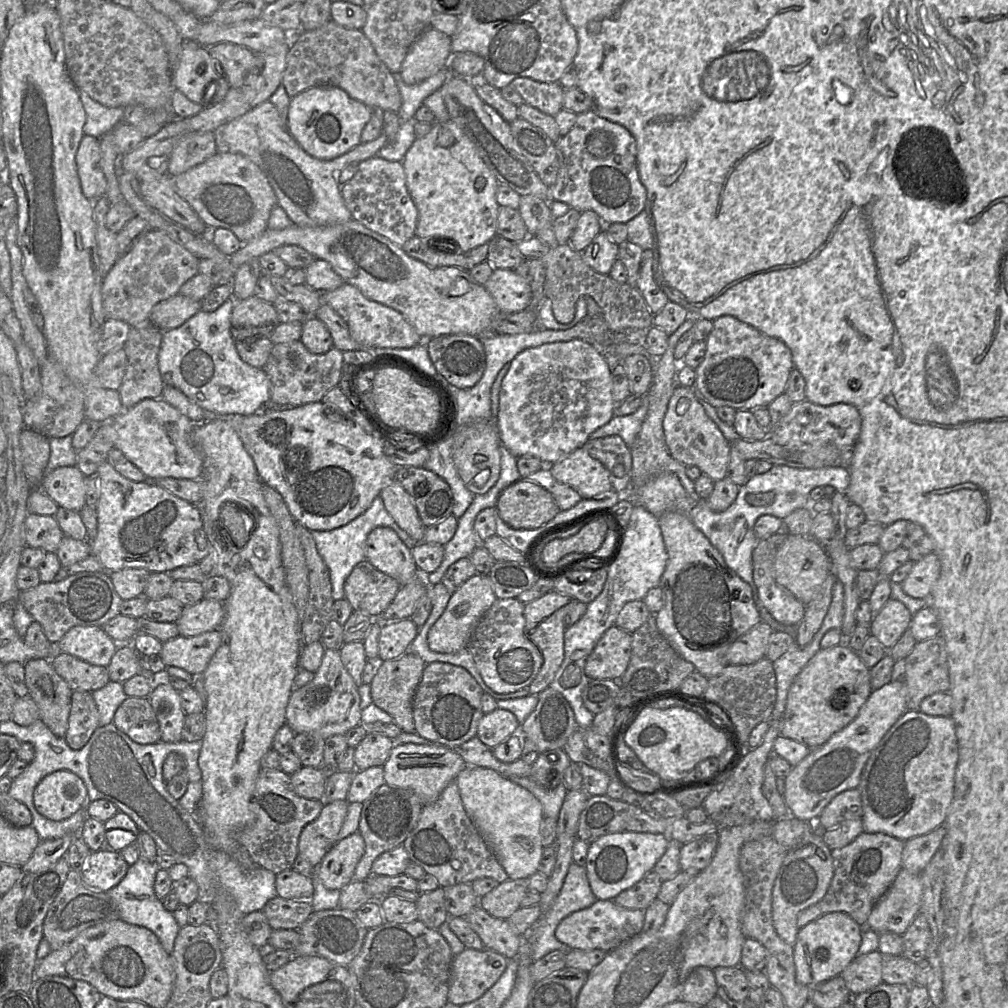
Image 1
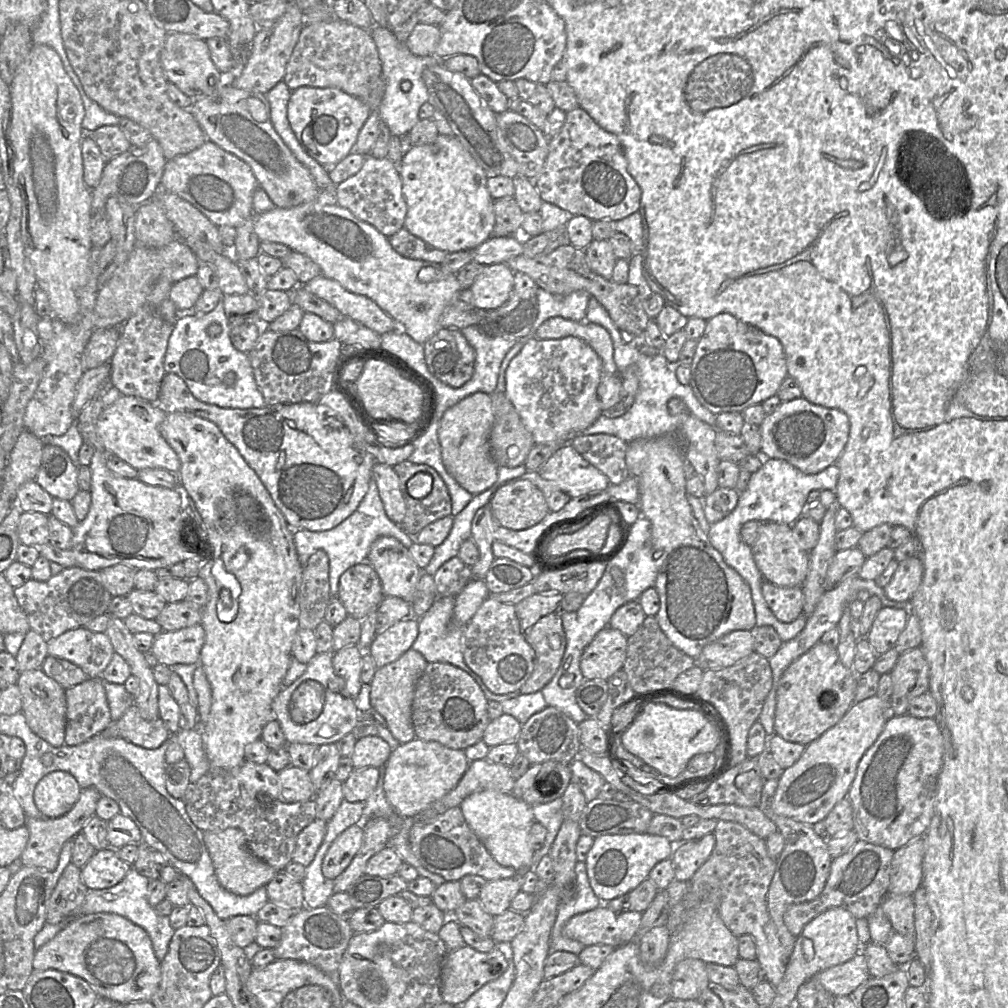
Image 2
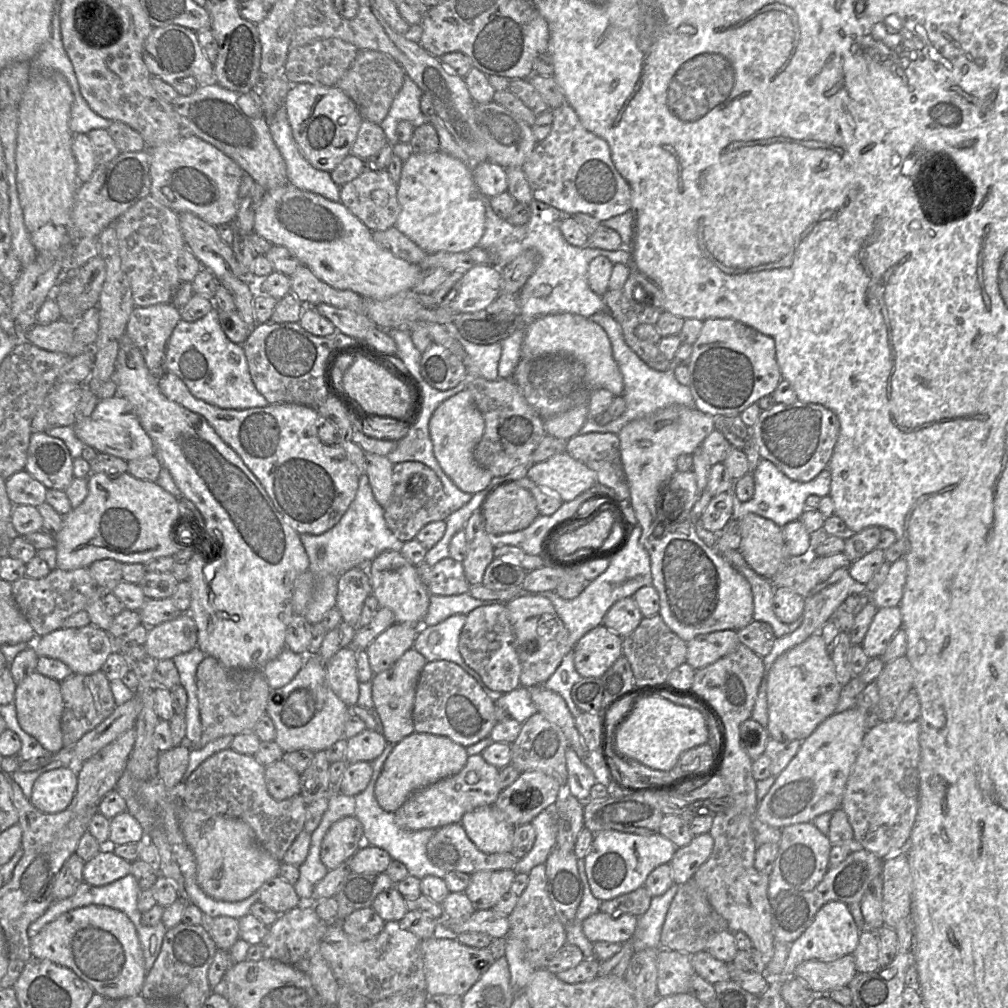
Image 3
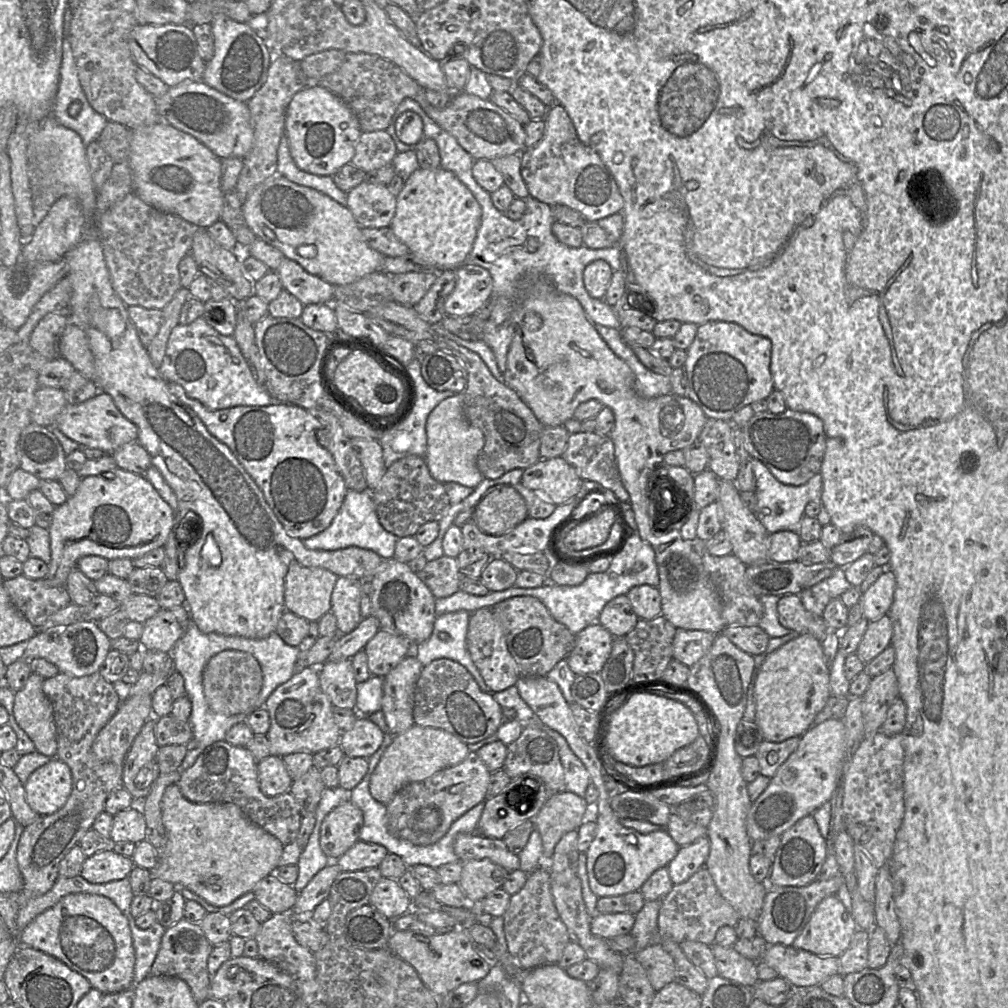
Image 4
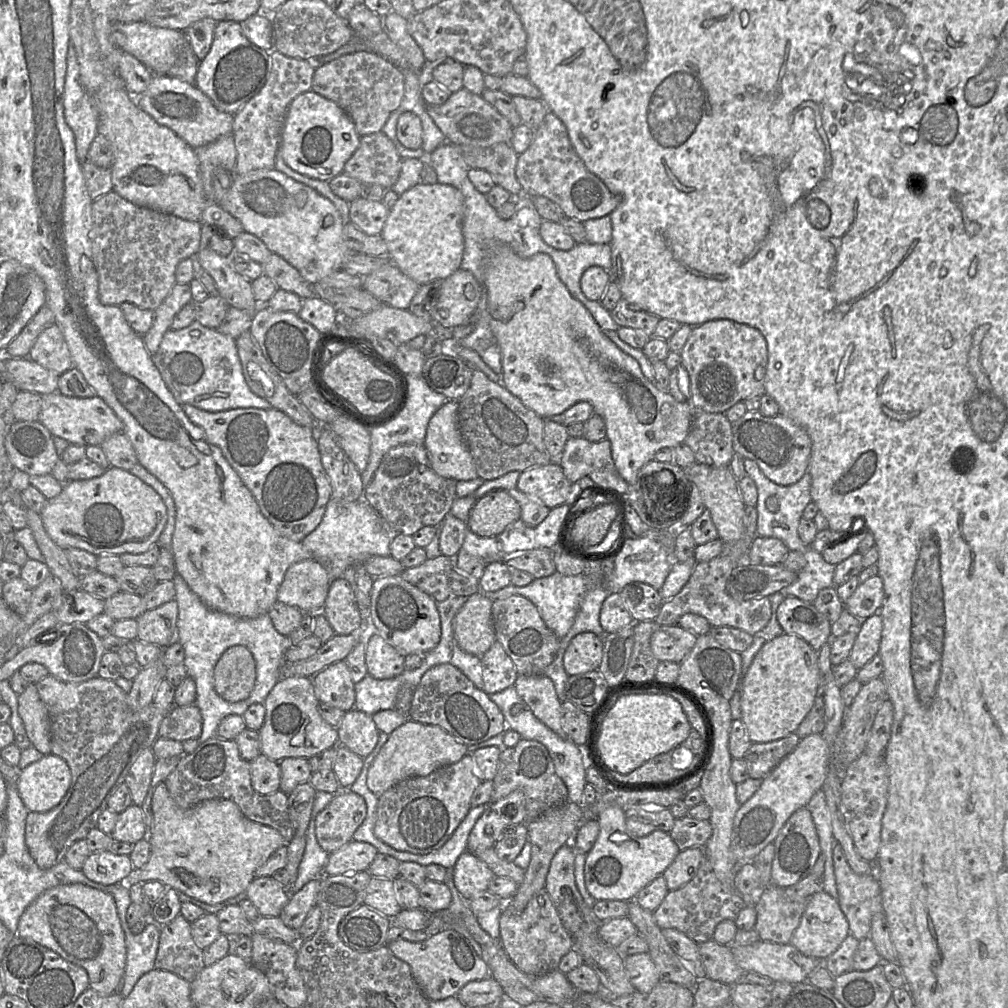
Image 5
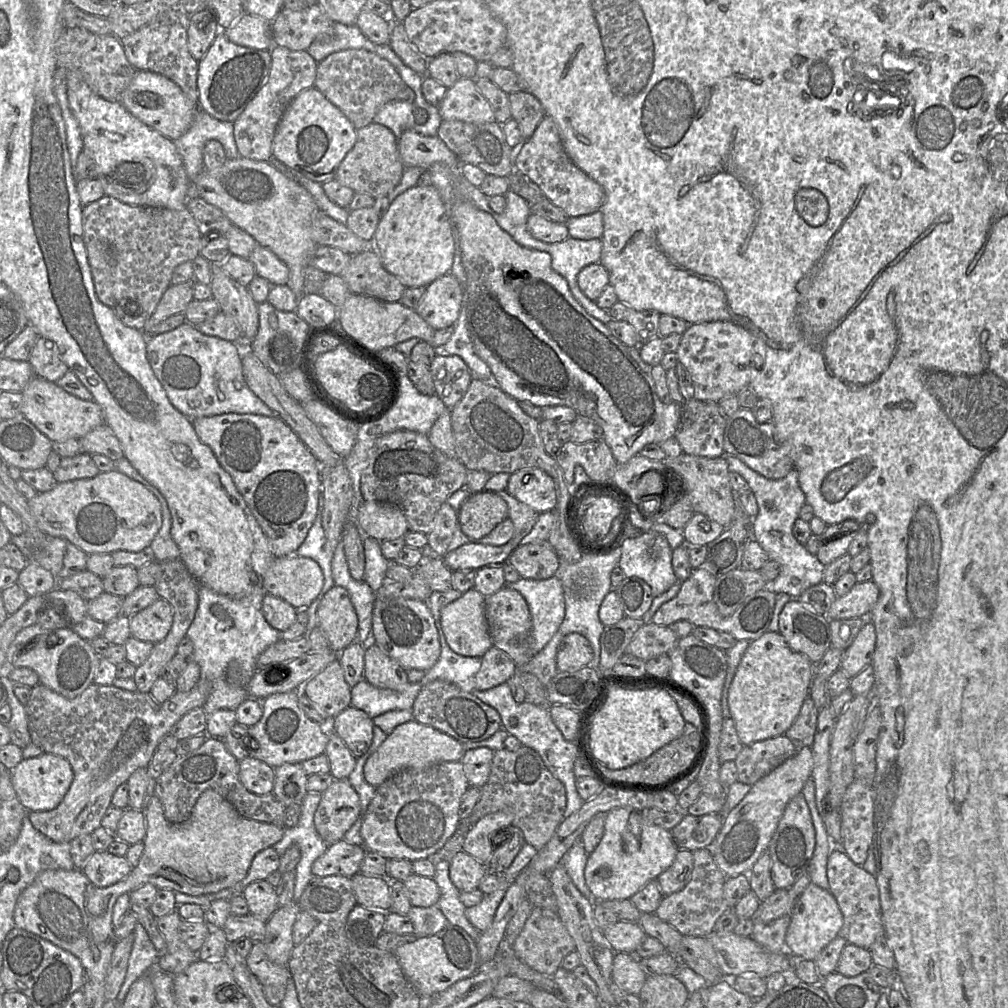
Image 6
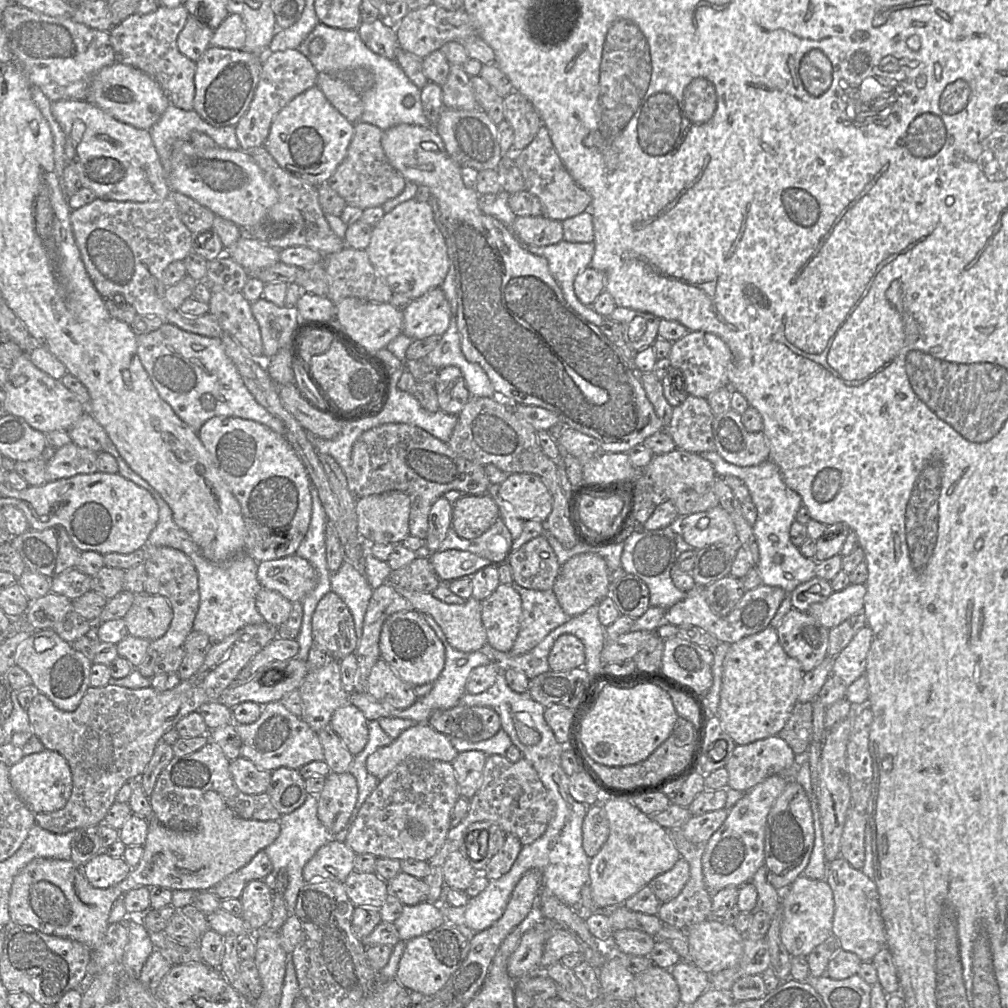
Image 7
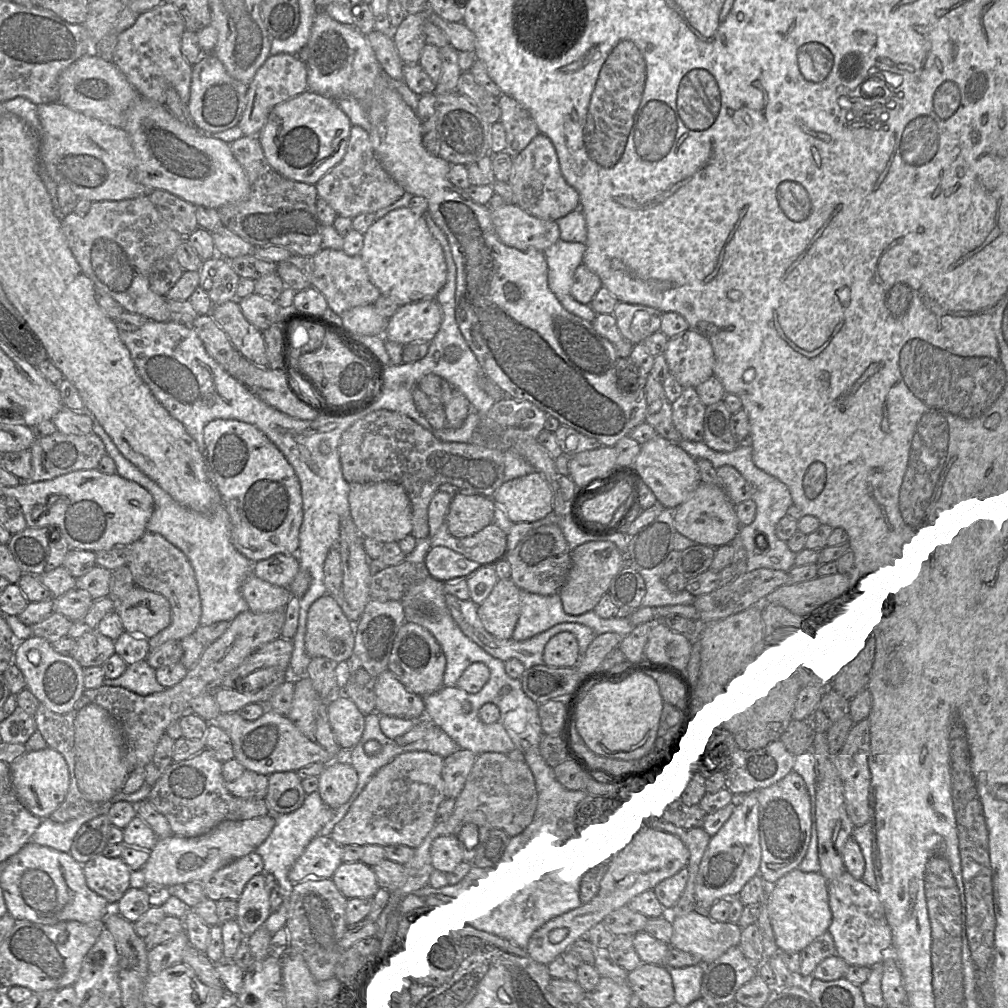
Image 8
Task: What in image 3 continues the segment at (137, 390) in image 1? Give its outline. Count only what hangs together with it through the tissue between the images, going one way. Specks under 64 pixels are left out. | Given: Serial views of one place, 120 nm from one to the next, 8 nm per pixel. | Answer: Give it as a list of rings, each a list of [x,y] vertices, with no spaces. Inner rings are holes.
[[[169,302],[148,307],[135,306],[130,314],[125,334],[139,348],[148,370],[157,378],[166,372],[166,347],[181,320],[180,310]]]

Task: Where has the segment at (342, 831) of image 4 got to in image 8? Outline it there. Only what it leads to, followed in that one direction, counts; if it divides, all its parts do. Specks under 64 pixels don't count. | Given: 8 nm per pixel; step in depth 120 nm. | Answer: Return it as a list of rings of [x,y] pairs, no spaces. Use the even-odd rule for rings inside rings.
[[[346,759],[326,765],[318,779],[321,799],[333,811],[350,799],[358,785],[357,772]]]

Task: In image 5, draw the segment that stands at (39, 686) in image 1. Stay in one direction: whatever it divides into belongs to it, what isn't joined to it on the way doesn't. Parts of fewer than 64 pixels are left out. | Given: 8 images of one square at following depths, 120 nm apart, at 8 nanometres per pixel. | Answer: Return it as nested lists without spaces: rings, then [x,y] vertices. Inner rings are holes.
[[[30,683],[25,691],[18,695],[18,713],[32,746],[43,755],[48,755],[51,754],[50,719],[47,707],[40,699],[35,684]]]

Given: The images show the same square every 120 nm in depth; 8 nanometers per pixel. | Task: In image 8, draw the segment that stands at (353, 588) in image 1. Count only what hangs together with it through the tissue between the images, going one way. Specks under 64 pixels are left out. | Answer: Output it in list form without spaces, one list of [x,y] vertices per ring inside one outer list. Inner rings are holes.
[[[331,594],[318,598],[310,606],[307,615],[305,649],[310,658],[326,657],[335,663],[347,662],[352,656],[355,643],[355,625],[345,615]]]

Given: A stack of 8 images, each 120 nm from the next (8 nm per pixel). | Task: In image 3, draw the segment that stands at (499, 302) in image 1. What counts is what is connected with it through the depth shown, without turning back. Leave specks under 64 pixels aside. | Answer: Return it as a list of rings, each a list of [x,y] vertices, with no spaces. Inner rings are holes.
[[[476,265],[464,272],[451,309],[458,313],[477,312],[489,306],[500,294],[500,269],[493,265]]]

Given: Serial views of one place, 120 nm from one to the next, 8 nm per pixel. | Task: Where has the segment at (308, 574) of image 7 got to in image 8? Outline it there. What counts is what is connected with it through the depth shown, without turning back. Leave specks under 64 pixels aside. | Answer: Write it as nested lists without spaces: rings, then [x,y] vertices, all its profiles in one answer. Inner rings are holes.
[[[275,554],[268,559],[254,563],[253,573],[273,585],[289,587],[300,570],[297,555]]]

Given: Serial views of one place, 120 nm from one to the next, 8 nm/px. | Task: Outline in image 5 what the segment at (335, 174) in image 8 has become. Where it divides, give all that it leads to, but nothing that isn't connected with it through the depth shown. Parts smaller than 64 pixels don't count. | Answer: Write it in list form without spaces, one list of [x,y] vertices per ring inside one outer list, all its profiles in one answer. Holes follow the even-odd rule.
[[[379,131],[360,137],[357,149],[344,165],[343,173],[362,185],[377,184],[391,189],[399,177],[401,160],[392,140]]]

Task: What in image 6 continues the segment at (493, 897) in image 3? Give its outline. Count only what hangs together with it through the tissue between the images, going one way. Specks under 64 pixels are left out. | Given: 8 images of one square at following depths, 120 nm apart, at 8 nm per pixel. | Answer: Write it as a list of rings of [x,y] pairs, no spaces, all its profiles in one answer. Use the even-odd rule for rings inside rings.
[[[459,851],[449,863],[450,880],[460,892],[478,890],[479,883],[487,873],[485,864],[464,851]]]

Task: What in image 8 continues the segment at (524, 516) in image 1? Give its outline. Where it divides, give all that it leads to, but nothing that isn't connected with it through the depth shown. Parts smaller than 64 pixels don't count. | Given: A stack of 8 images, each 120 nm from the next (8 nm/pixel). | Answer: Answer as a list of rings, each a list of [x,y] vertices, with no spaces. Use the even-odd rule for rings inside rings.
[[[457,492],[452,497],[445,524],[455,537],[471,536],[494,523],[495,507],[492,497]]]

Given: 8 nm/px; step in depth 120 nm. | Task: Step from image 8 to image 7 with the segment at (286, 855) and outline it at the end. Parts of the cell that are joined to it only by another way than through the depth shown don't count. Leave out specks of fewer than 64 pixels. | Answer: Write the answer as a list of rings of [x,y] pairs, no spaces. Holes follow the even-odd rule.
[[[308,794],[305,802],[299,808],[288,814],[281,815],[279,818],[280,835],[271,845],[264,849],[273,866],[271,873],[285,870],[288,874],[289,883],[284,893],[284,900],[289,914],[294,914],[299,892],[306,884],[303,879],[305,865],[323,845],[332,839],[332,836],[318,819],[318,802],[319,795]]]

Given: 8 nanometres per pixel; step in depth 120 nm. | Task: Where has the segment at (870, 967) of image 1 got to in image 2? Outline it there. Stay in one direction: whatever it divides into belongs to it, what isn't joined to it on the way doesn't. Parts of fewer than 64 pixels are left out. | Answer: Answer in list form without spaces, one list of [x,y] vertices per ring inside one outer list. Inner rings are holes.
[[[858,952],[852,959],[820,971],[814,978],[832,996],[851,995],[870,977],[867,959]]]

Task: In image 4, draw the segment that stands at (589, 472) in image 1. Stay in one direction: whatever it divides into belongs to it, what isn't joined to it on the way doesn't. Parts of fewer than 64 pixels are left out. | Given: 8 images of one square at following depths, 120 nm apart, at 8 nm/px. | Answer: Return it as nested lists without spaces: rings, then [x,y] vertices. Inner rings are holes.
[[[560,456],[540,459],[524,469],[521,484],[555,505],[561,505],[580,491],[583,481],[574,467]]]

